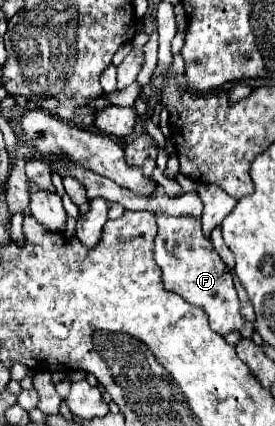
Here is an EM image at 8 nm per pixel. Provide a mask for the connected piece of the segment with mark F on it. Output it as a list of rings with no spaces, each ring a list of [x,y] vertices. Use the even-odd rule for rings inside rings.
[[[154,212],[158,234],[154,240],[154,258],[162,268],[162,280],[166,290],[176,292],[186,302],[204,308],[210,318],[210,328],[222,336],[230,332],[240,332],[246,318],[240,314],[240,298],[234,286],[230,268],[224,264],[212,242],[204,236],[200,218],[194,216],[170,216],[164,212]]]

